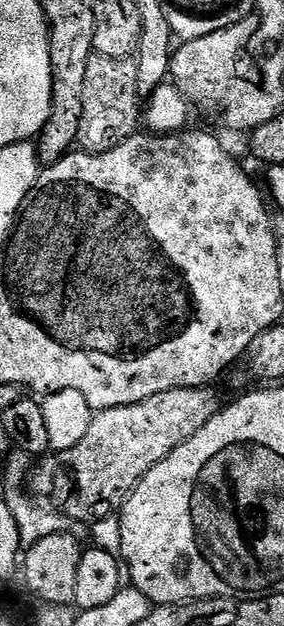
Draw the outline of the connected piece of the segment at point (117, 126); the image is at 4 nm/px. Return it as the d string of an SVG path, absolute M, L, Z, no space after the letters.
M97 54L90 57L88 70L84 70L84 110L78 131L77 147L83 152L107 152L128 137L135 135L140 128L140 97L138 94L138 66L133 59L117 60Z

